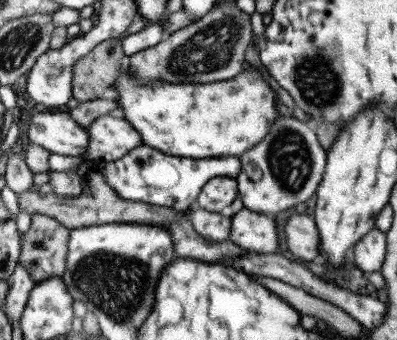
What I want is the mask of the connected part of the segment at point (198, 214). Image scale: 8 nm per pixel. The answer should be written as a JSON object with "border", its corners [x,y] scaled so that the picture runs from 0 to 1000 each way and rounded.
{"border":[[[486,609],[479,647],[491,679],[519,706],[557,709],[577,703],[582,685],[582,638],[562,638],[554,626],[519,621],[516,612]]]}

